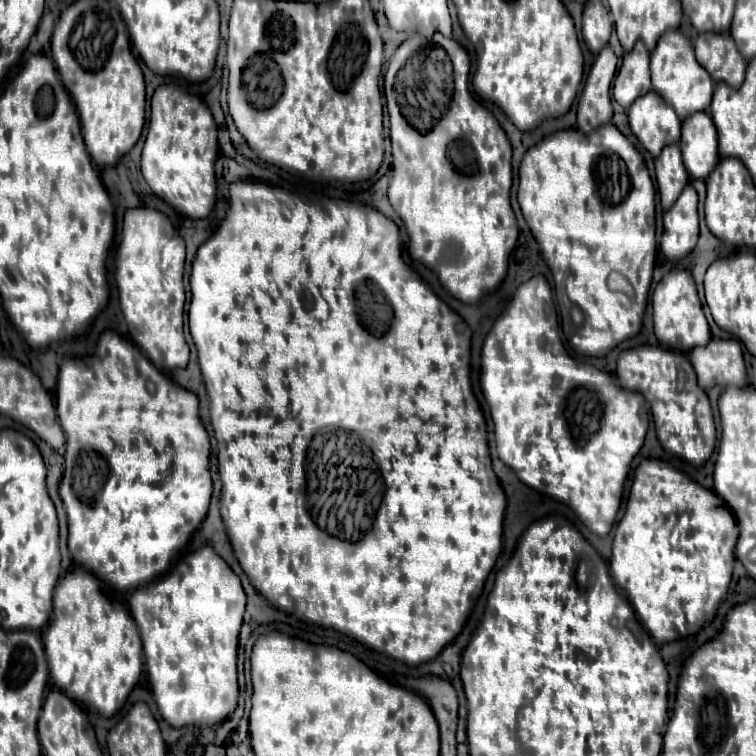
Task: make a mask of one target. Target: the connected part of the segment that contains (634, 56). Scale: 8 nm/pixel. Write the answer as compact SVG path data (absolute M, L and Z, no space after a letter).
M638 41L634 45L634 49L624 55L622 67L620 67L614 87L612 87L614 99L624 109L628 109L634 103L634 99L638 99L650 91L648 63L650 63L650 53L646 51L642 41Z

